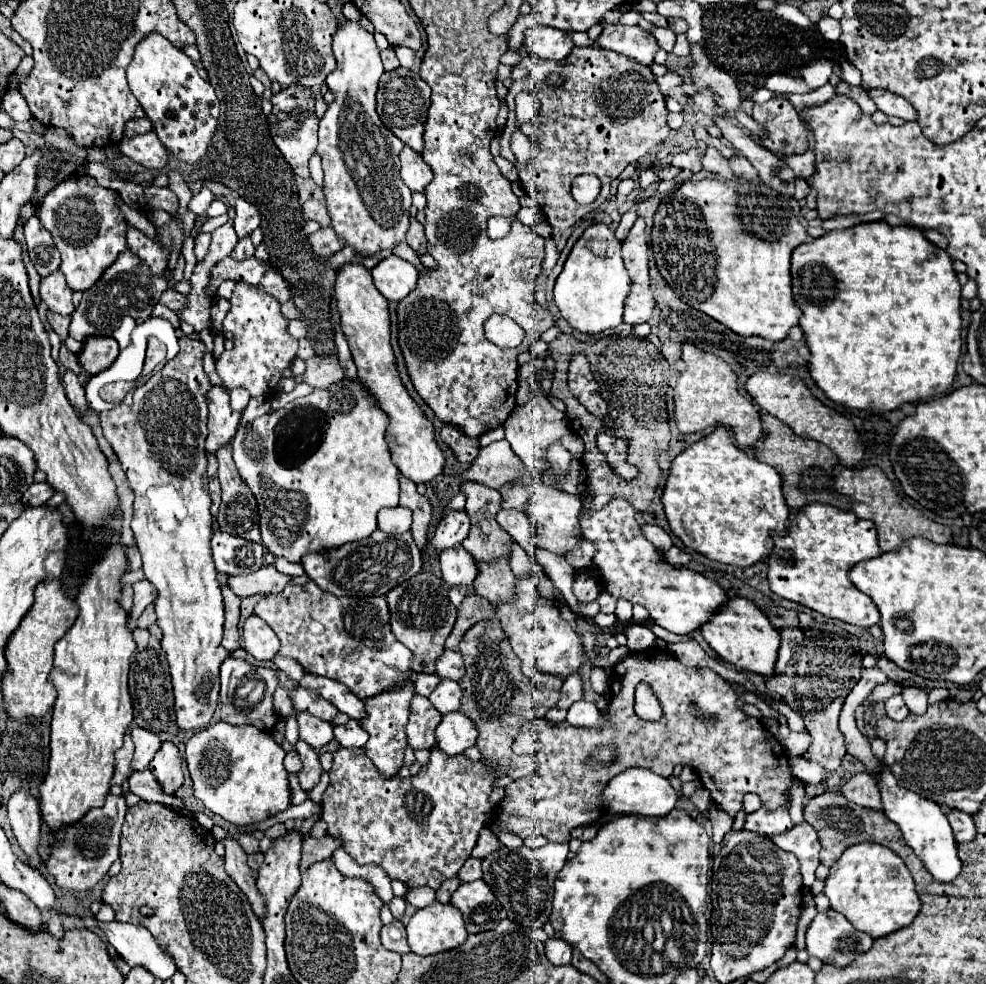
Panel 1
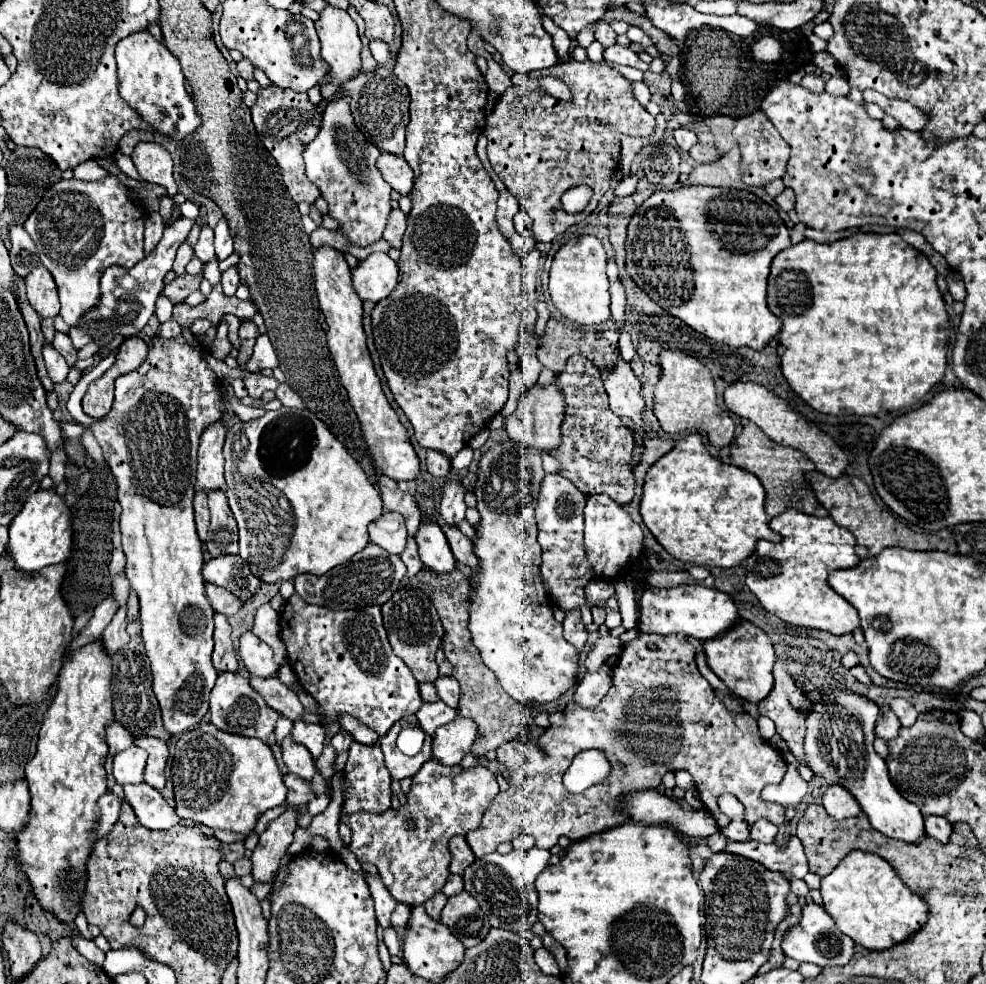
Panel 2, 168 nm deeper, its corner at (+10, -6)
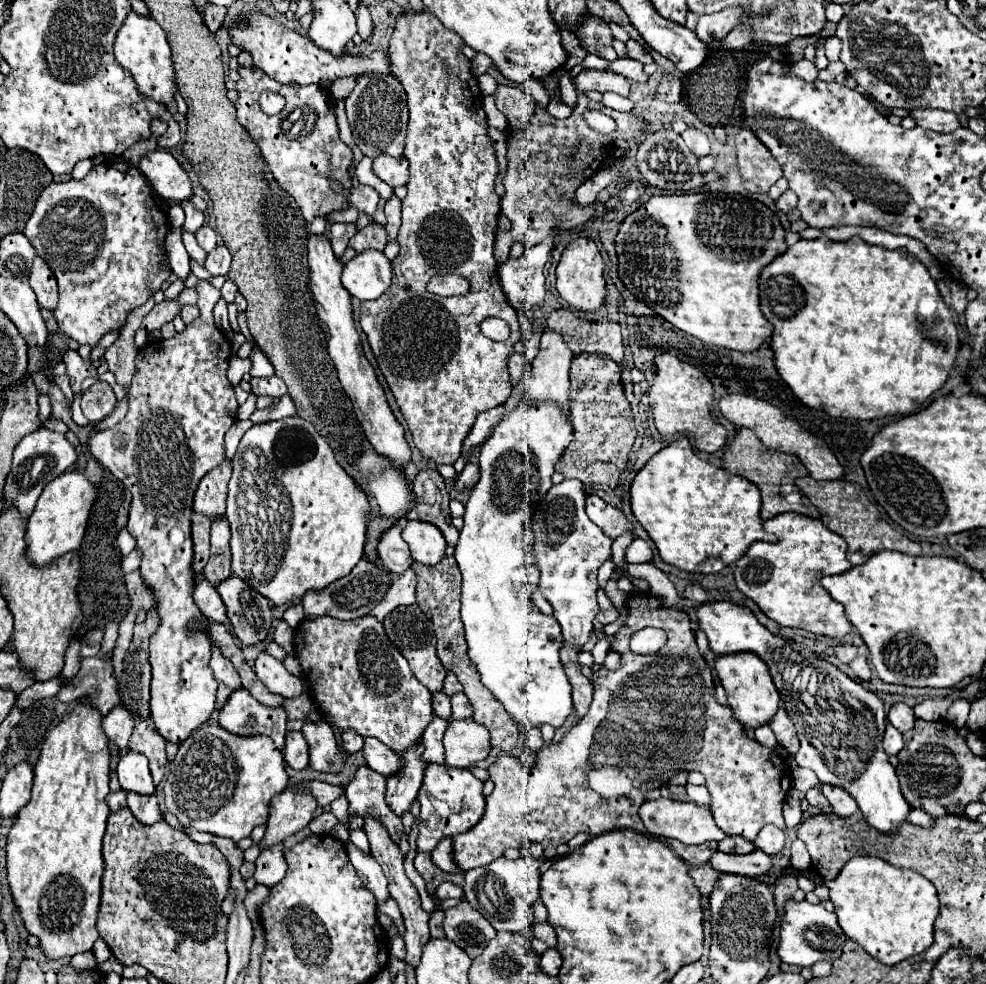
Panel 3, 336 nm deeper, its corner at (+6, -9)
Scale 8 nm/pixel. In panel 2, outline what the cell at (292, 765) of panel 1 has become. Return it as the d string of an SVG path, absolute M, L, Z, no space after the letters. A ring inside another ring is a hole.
M292 772L284 774L284 784L288 788L288 798L286 798L288 804L304 804L304 802L310 802L314 798L312 790L310 790L310 782L298 778Z

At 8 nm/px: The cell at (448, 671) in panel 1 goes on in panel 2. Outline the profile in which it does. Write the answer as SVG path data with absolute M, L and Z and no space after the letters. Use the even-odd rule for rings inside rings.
M438 676L436 682L434 682L434 686L436 686L436 690L438 690L440 700L444 700L448 706L456 708L456 704L458 704L458 696L460 696L458 680L452 678L452 676Z

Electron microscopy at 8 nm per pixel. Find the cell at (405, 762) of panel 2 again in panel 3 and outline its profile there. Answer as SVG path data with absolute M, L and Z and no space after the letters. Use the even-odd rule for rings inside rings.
M418 741L416 745L412 745L404 755L402 755L402 771L388 777L388 785L386 785L386 799L388 799L388 807L392 807L394 815L402 817L404 813L410 811L418 789L422 785L422 777L424 777L424 769L426 763L420 759L422 755L422 741Z

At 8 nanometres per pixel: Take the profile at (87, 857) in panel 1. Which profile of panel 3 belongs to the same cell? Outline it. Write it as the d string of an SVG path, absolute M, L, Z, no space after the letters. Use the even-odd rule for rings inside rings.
M116 791L116 793L110 793L106 797L108 805L110 805L110 811L118 811L122 807L126 807L126 793L124 791Z

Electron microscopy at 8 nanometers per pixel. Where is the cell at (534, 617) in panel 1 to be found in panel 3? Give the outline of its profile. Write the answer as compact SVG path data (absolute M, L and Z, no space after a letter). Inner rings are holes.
M520 399L520 403L508 411L502 421L492 429L492 435L480 447L480 481L472 487L464 511L464 527L460 529L460 539L456 543L456 563L462 573L462 623L466 629L468 657L476 665L482 683L490 693L504 705L508 715L522 727L542 727L544 723L554 729L562 727L572 713L570 683L560 663L562 635L560 625L552 615L544 615L538 607L530 603L530 593L538 587L538 571L530 565L532 557L528 549L532 535L526 531L526 519L530 507L544 499L552 487L550 475L560 455L564 455L568 443L572 441L572 423L564 419L564 411L556 403L532 403L532 399Z

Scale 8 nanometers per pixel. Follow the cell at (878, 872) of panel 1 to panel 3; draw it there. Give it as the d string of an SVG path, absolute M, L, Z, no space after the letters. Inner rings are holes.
M852 857L836 879L828 881L814 877L814 883L826 885L830 889L830 901L836 907L838 925L842 927L842 931L884 965L896 965L906 957L924 953L932 945L934 919L938 915L938 895L934 885L920 873L914 873L910 869L898 869L882 861L880 857Z

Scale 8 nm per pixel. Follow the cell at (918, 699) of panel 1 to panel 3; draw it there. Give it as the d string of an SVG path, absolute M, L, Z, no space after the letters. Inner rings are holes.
M896 703L896 705L892 705L890 711L888 711L888 721L890 721L890 725L894 725L900 733L906 733L906 731L910 731L910 729L914 727L916 717L914 717L912 707L908 707L908 705L904 705L904 703Z

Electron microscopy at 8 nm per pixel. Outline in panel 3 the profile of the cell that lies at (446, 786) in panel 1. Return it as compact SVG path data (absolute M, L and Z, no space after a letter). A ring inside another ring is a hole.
M428 765L424 771L424 783L418 791L418 801L422 805L420 813L420 835L418 835L418 851L430 853L436 843L444 837L454 837L472 829L484 815L484 795L482 781L476 779L468 769L452 769L448 765Z

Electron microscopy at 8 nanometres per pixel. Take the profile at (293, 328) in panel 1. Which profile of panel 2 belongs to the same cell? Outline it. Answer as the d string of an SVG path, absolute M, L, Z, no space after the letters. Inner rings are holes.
M266 334L258 336L256 340L256 346L254 346L254 354L248 362L248 372L260 372L264 368L276 368L278 366L278 356L276 356L276 350L270 342L270 338Z

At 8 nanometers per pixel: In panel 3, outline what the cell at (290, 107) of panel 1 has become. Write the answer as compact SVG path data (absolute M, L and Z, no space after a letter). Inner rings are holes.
M240 65L238 75L240 75L240 81L236 81L238 99L234 103L238 123L260 147L260 155L268 171L272 173L274 181L288 195L294 197L306 223L312 223L314 217L324 217L332 211L348 209L348 197L344 195L344 191L336 191L336 187L328 183L328 179L336 179L340 187L352 187L348 169L354 159L350 147L346 147L338 137L336 115L328 91L320 85L308 85L308 87L298 87L296 83L282 85L264 75L256 67ZM266 89L282 93L286 99L286 107L278 115L270 117L258 105L260 93Z

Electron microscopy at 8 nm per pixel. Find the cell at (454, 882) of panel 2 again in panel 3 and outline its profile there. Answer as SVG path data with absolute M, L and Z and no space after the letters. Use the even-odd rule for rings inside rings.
M442 883L438 889L436 889L436 895L438 899L450 899L450 897L462 897L462 887L454 885L454 883Z

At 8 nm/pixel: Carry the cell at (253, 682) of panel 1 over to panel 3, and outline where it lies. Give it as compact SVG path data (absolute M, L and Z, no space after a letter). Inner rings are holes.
M238 689L230 695L220 711L220 725L236 735L268 735L278 749L284 747L286 737L286 713L282 707L264 707L246 689Z

